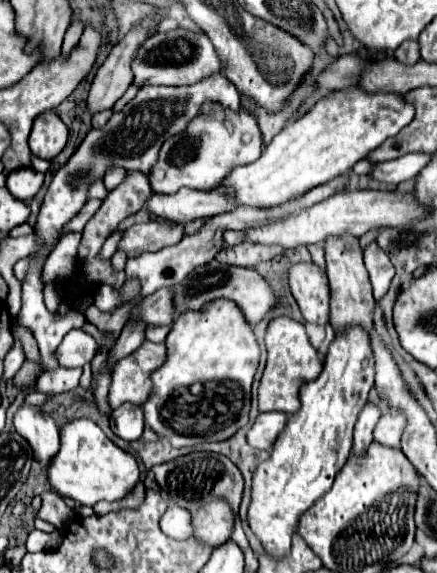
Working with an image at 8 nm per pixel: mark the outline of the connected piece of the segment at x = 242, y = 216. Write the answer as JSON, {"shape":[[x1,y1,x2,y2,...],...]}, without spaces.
{"shape":[[344,176,338,180,330,180,330,184,322,184,318,188,312,188,310,192,306,192,306,196,302,196,302,200,298,200,298,204,286,204,286,208,274,208,274,212,254,212,254,208,236,208,234,212,224,212,214,216,200,232,192,234,192,236,184,236,182,242,170,246,170,248,162,248,154,254,148,256,138,256,138,260,128,260,126,262,126,278,138,278,140,280,140,294,138,298,144,298,148,294,154,294,160,288,170,288,170,284,178,284,178,280,184,280,188,276,190,270,194,270,198,264,206,264,206,260,214,260,216,252,210,252,210,244,214,244,214,240,222,238,222,232,226,228,230,230,242,230,246,228,246,224,262,224,262,220,274,220,274,216,286,216,286,212,298,212,298,208,308,208,310,204,316,204,336,192,342,190,342,180,346,180]]}

